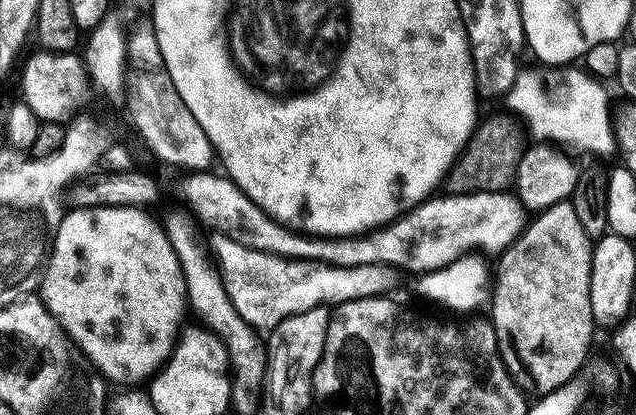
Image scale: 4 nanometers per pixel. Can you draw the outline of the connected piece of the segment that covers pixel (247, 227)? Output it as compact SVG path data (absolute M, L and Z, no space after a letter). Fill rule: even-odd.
M205 170L182 176L184 179L179 183L179 195L187 202L186 210L202 226L204 223L209 229L208 232L229 237L249 249L257 249L270 255L280 255L286 259L311 259L315 263L328 263L334 267L385 265L392 269L400 267L403 271L426 273L448 266L458 258L476 252L478 249L485 253L488 253L487 251L502 253L519 238L525 226L525 218L523 219L525 208L514 194L507 191L474 191L468 195L444 194L443 199L428 197L391 223L386 223L384 227L377 227L361 235L340 235L338 237L308 235L301 231L292 231L283 223L278 223L272 215L265 214L236 183L232 183L222 174L219 174L220 176L213 174L210 170Z

